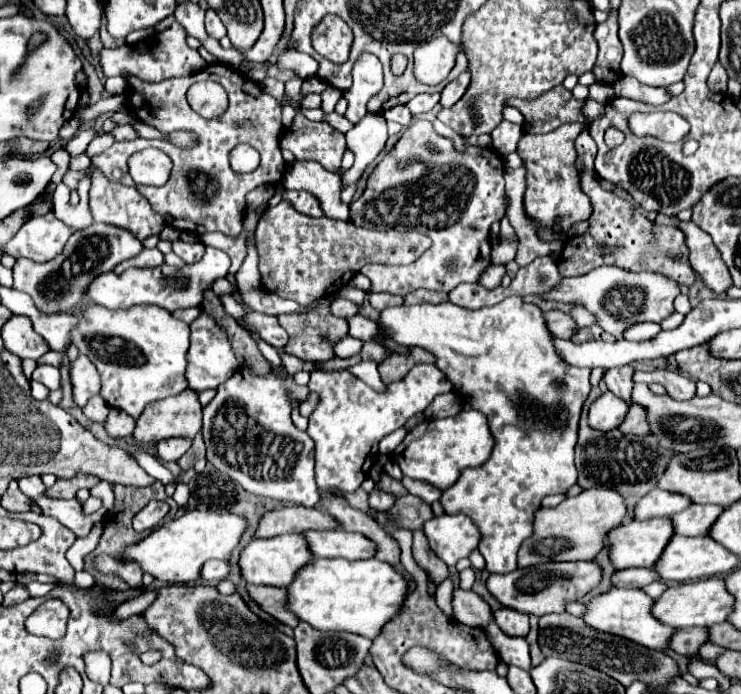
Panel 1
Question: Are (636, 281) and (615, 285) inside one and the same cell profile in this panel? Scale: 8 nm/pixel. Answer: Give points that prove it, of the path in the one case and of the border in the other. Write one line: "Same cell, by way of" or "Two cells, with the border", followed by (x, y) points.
Same cell, by way of (625, 282)

